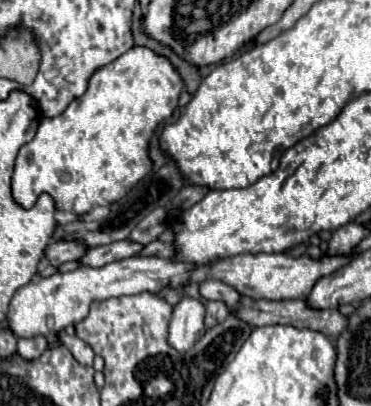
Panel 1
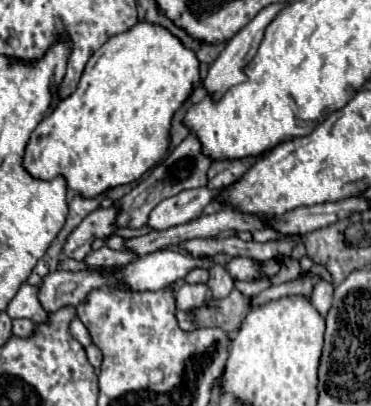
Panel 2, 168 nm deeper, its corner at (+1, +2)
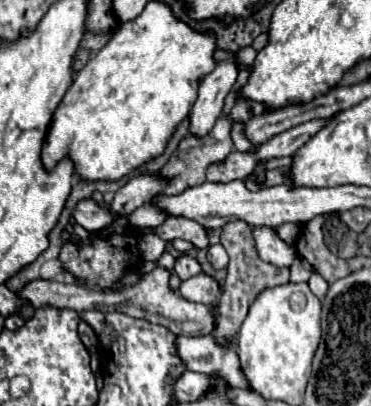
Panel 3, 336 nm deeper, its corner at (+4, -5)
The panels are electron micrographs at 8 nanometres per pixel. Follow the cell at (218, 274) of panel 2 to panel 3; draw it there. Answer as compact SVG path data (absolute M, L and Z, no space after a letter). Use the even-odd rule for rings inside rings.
M221 244L209 246L207 260L211 262L213 270L223 270L223 268L227 268L227 264L229 264L229 256L227 256L227 252L225 252L225 248L223 248Z

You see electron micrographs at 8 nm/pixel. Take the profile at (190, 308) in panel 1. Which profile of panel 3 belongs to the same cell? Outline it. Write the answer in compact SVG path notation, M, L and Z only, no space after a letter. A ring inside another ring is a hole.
M201 272L201 274L181 282L179 292L181 292L181 296L185 300L201 302L201 304L213 304L217 294L219 294L219 286L217 286L217 282L211 276Z

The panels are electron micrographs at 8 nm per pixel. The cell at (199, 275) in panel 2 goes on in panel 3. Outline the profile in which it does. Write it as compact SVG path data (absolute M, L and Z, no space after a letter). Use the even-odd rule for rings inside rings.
M181 256L177 258L175 262L175 274L181 278L181 280L189 280L191 276L197 276L201 272L201 266L195 258L191 256Z

